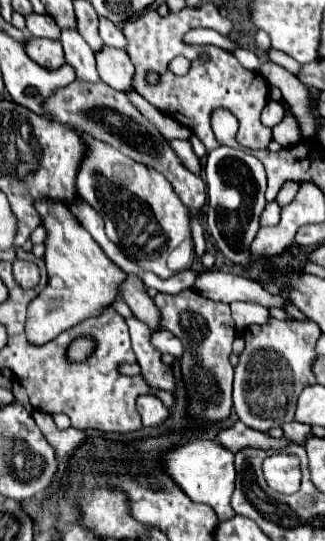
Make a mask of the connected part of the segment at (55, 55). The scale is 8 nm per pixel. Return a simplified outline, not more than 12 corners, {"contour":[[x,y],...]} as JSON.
{"contour":[[31,38],[27,56],[47,70],[65,64],[59,42]]}

